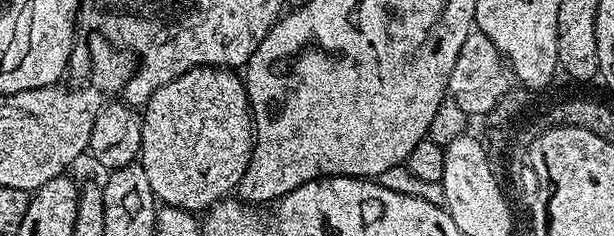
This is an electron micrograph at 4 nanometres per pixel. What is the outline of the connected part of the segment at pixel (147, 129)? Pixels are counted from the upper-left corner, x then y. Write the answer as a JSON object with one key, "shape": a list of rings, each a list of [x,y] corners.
{"shape":[[[195,68],[154,90],[147,104],[143,105],[138,163],[142,170],[146,170],[150,190],[161,205],[203,214],[213,204],[235,193],[252,157],[253,143],[252,105],[248,103],[245,81],[231,68]]]}

